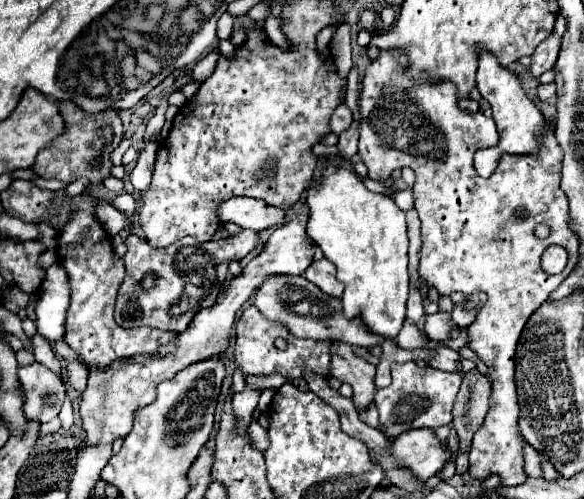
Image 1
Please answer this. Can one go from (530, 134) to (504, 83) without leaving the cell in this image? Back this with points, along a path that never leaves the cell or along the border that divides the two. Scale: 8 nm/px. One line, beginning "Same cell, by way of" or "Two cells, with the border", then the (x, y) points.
Same cell, by way of (523, 123)

